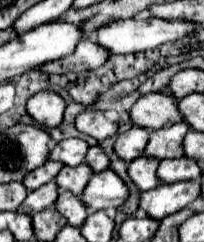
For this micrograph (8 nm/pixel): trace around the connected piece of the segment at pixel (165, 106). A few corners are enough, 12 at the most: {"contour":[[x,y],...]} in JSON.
{"contour":[[150,92],[130,110],[134,126],[160,130],[180,122],[170,94]]}

